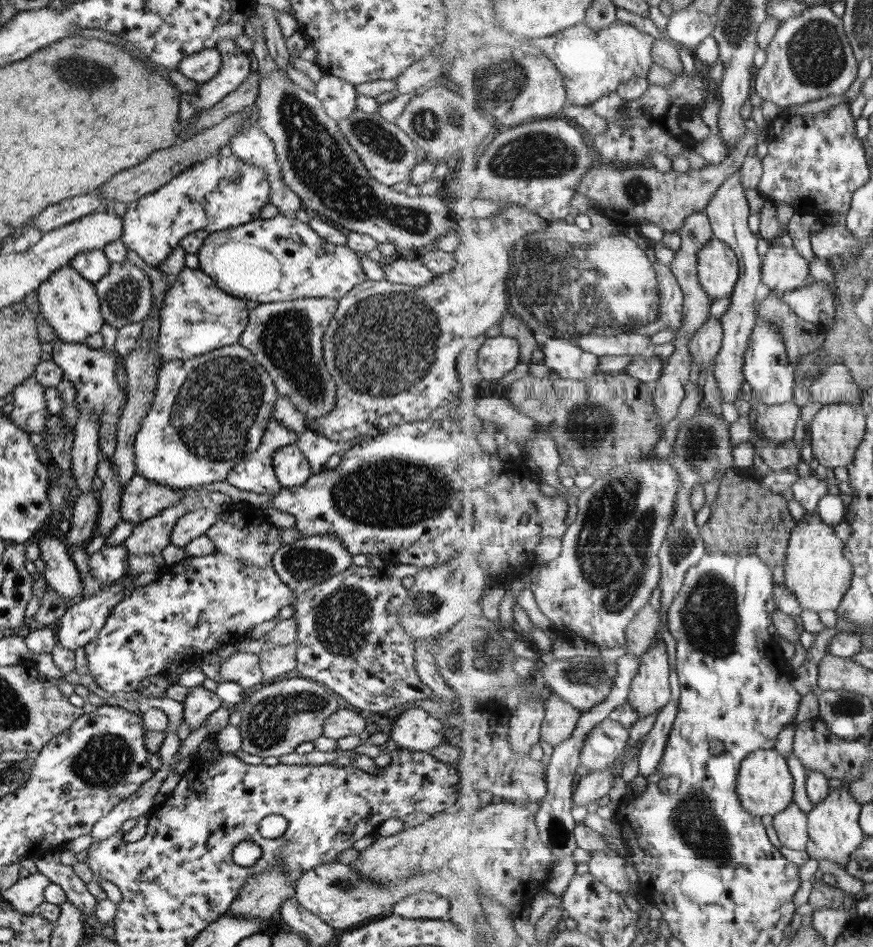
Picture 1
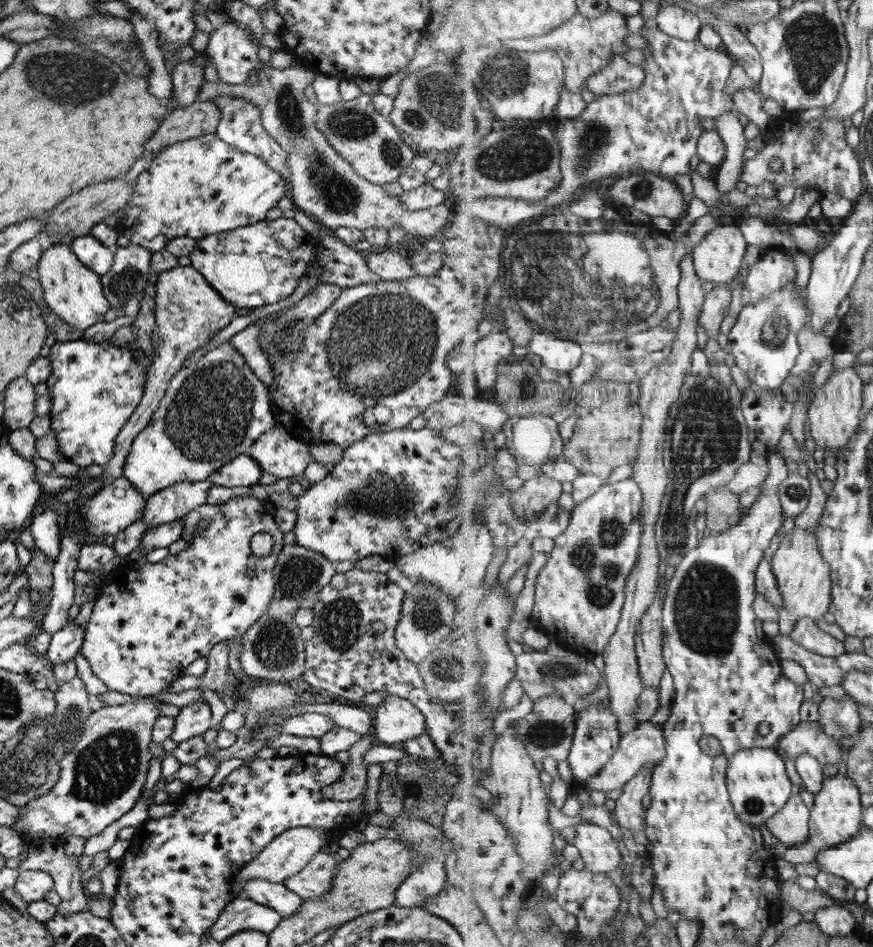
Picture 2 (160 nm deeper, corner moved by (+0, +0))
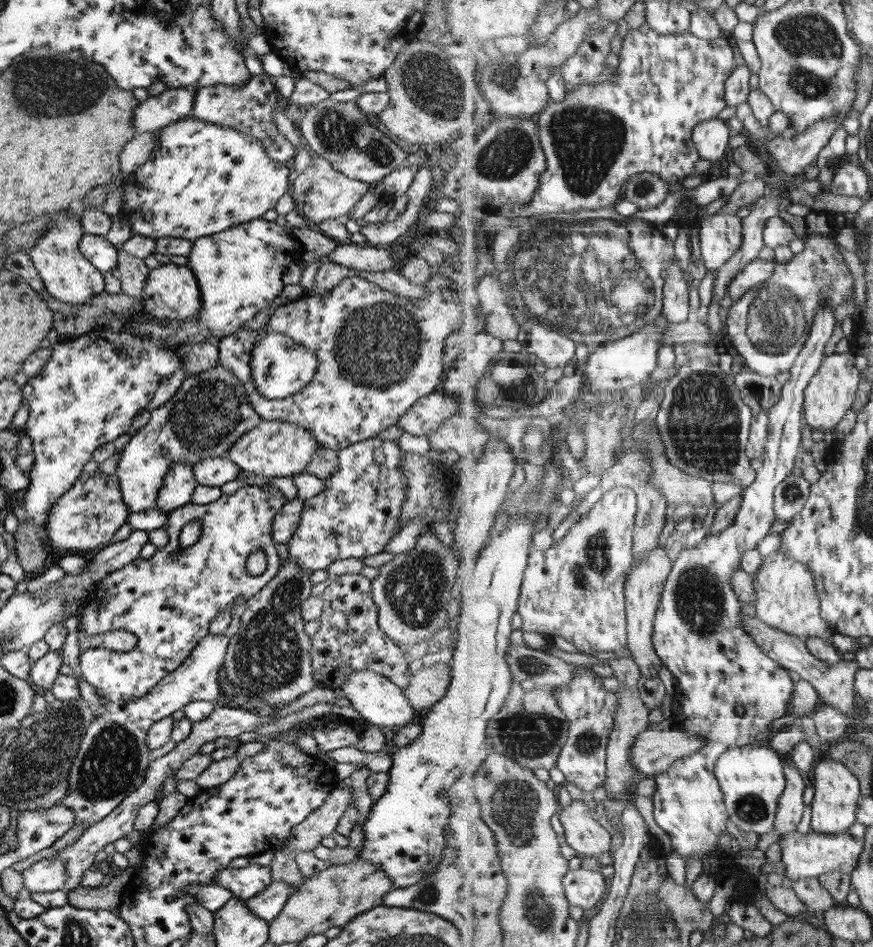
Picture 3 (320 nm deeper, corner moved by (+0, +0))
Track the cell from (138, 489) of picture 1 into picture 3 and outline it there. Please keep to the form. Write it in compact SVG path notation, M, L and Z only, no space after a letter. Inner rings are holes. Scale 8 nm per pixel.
M98 472L93 475L79 475L71 488L49 507L46 515L42 534L45 535L47 544L59 550L90 554L115 542L113 534L126 522L129 512L121 499L121 488L116 474Z

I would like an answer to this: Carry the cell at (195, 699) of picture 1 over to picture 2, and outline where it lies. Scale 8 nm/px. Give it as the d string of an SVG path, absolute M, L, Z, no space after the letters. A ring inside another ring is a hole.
M196 702L182 706L174 718L174 730L168 736L176 743L183 742L209 729L211 713L207 702Z

